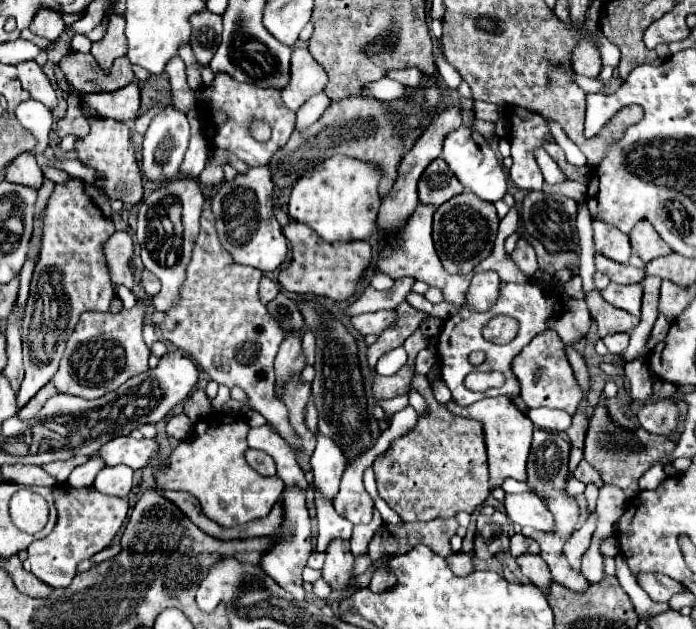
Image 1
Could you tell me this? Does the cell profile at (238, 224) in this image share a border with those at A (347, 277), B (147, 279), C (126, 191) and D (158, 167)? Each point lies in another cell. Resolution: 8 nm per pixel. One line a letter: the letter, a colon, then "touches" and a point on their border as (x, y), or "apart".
A: touches (287, 241)
B: apart
C: apart
D: apart

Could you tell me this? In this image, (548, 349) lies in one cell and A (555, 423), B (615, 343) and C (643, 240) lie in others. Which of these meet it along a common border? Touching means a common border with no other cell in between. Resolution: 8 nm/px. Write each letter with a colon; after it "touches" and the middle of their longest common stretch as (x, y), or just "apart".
A: touches (552, 409)
B: apart
C: apart

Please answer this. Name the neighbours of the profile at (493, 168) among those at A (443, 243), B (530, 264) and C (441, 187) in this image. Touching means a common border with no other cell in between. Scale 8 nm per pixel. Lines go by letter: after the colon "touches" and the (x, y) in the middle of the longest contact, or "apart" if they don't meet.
A: touches (478, 196)
B: apart
C: touches (453, 172)

